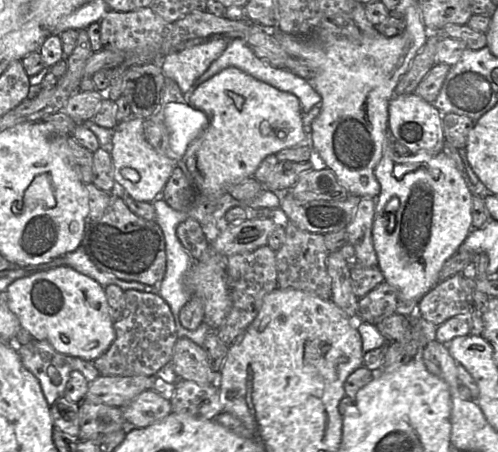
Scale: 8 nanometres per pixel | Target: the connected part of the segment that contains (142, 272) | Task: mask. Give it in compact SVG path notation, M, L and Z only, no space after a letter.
M113 195L101 218L88 221L82 246L100 271L120 280L158 286L164 278L166 252L160 226L134 214L118 196Z

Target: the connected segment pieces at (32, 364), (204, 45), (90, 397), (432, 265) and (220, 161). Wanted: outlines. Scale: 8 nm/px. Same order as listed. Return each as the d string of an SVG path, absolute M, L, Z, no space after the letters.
M32 339L25 345L16 345L23 365L38 379L43 394L51 406L64 396L73 371L70 356L59 353L47 341Z
M213 38L171 52L159 61L164 75L174 80L183 94L225 50L229 40Z
M103 376L89 382L85 401L122 407L153 387L155 376Z
M387 125L387 137L384 141L384 154L383 157L381 159L381 161L379 162L379 164L377 165L377 167L375 168L374 174L376 179L378 180L380 187L381 187L381 192L380 194L375 198L376 200L376 206L375 206L375 215L374 215L374 222L373 222L373 229L372 229L372 239L373 239L373 246L377 255L377 260L378 263L377 265L379 266L385 281L390 284L392 287L395 288L396 292L397 292L397 298L398 298L398 302L402 301L402 302L418 302L424 295L426 295L429 291L431 291L437 284L438 284L438 276L439 273L444 265L444 263L450 258L452 257L457 250L459 249L459 247L461 246L461 244L464 242L464 240L467 238L468 234L470 233L471 229L473 228L472 226L472 215L471 215L471 203L472 203L472 193L470 192L470 190L468 189L460 171L457 169L455 162L449 158L444 152L439 152L436 154L427 154L427 153L416 153L416 154L410 154L408 156L399 156L399 155L395 155L391 149L392 146L392 136L390 136L388 134L388 125Z
M233 66L223 69L199 84L187 101L193 107L203 111L208 118L208 125L191 142L183 158L203 196L228 193L228 188L254 177L257 167L266 156L276 155L282 149L309 140L309 134L305 132L303 125L304 113L299 99L294 94L278 89Z

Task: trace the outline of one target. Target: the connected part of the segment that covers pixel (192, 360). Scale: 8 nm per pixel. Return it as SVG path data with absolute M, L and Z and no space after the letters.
M178 337L171 365L179 379L199 385L220 382L220 373L211 368L205 350L186 337Z

